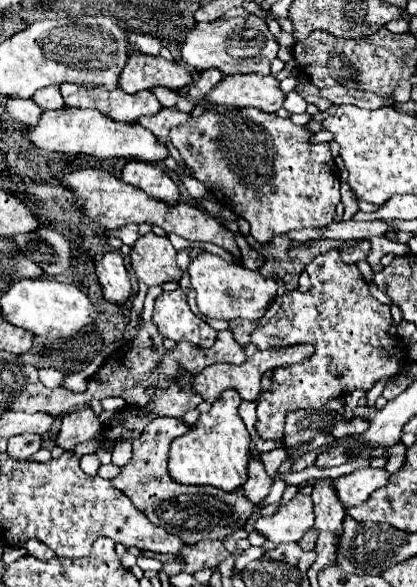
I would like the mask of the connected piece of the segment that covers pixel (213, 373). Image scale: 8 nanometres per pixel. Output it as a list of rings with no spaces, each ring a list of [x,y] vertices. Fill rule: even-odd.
[[[293,345],[293,347],[273,347],[273,349],[267,349],[267,351],[257,351],[253,357],[245,359],[245,363],[241,365],[229,365],[229,363],[215,363],[211,367],[205,367],[199,375],[195,375],[193,379],[193,387],[197,389],[197,393],[207,401],[207,403],[215,403],[219,399],[219,395],[227,389],[235,389],[241,399],[247,399],[247,401],[255,401],[255,395],[259,393],[261,389],[261,377],[271,371],[271,369],[277,369],[277,367],[285,367],[285,365],[295,365],[295,363],[301,363],[305,357],[309,357],[313,353],[313,347],[311,345]]]

